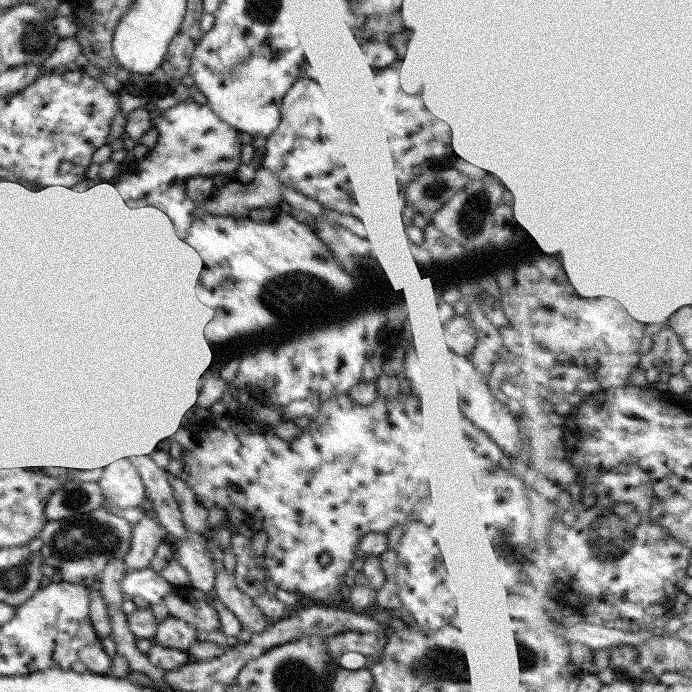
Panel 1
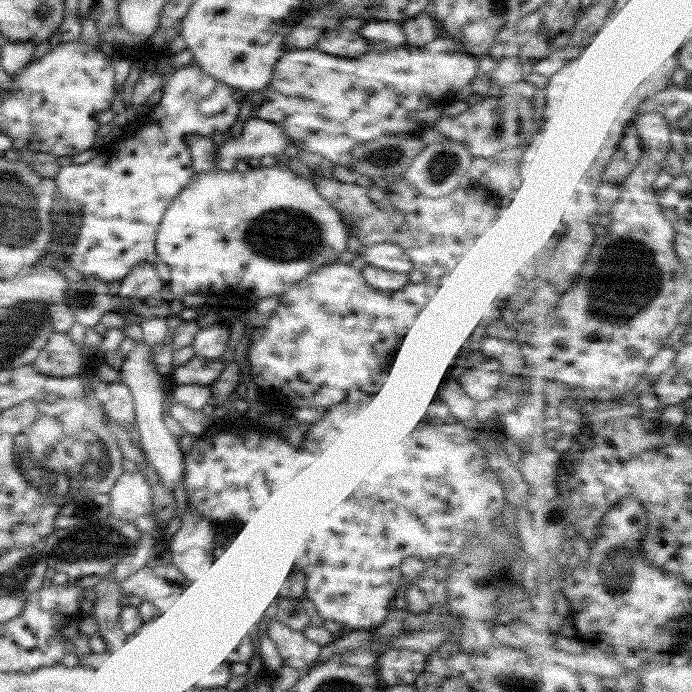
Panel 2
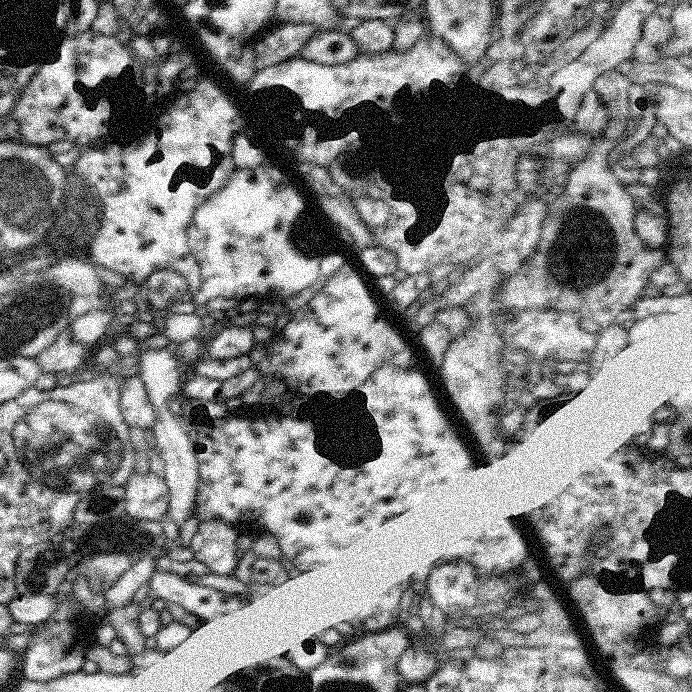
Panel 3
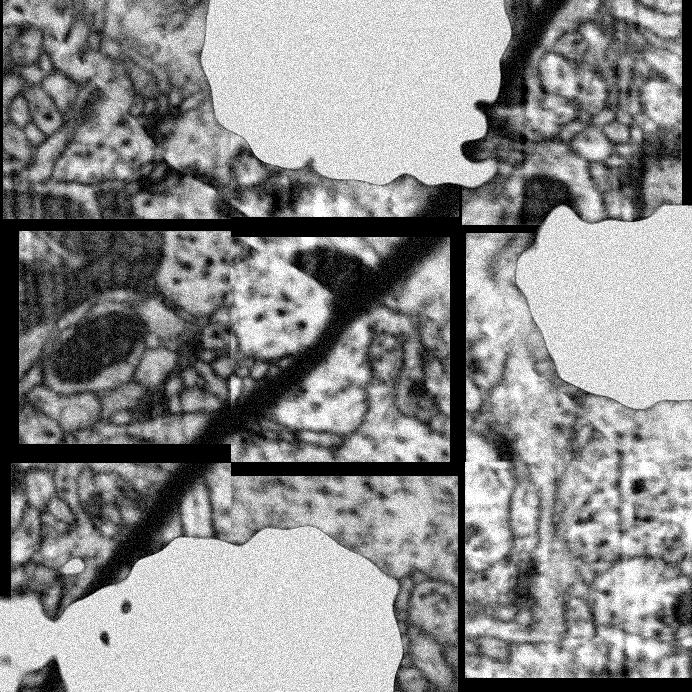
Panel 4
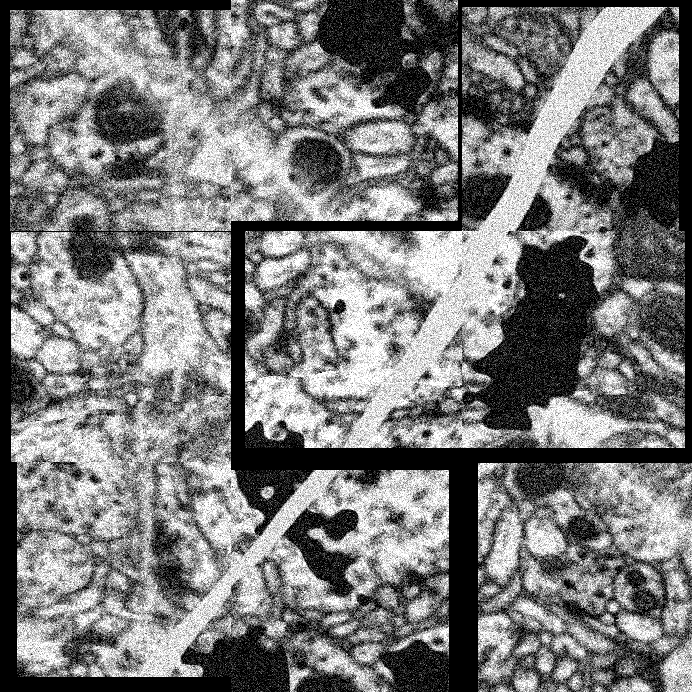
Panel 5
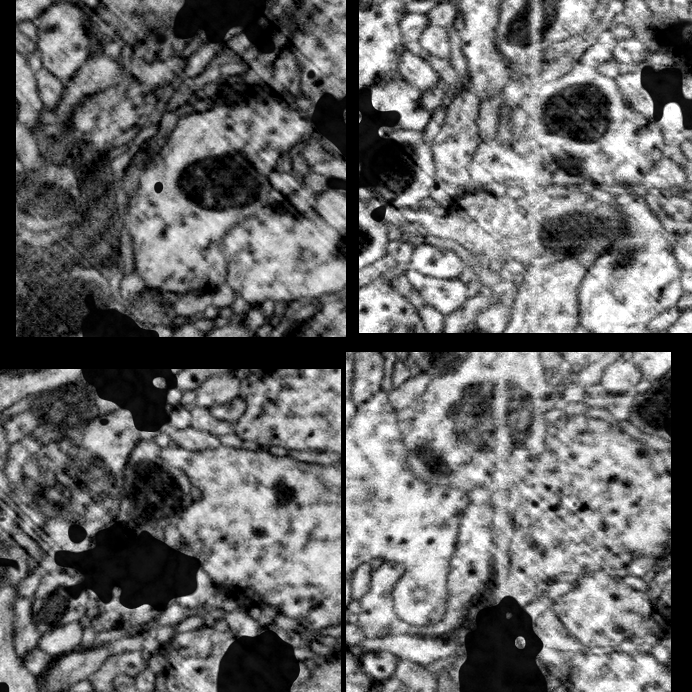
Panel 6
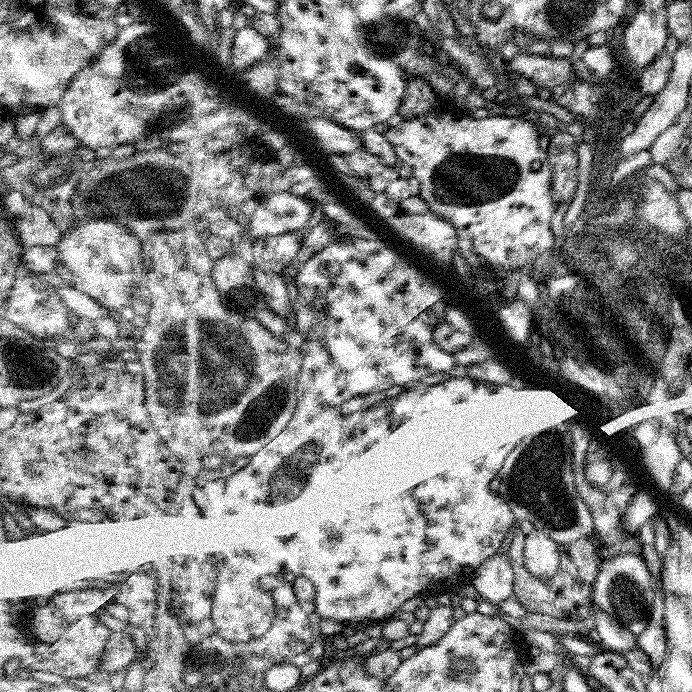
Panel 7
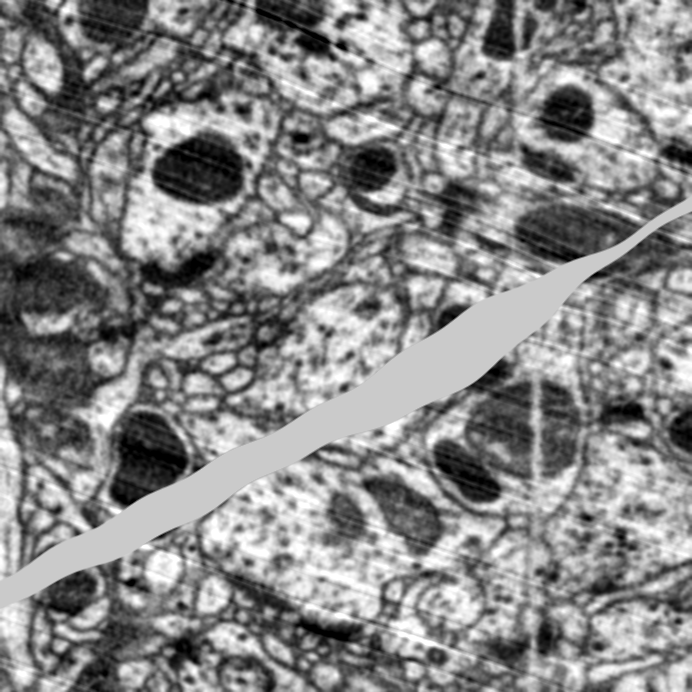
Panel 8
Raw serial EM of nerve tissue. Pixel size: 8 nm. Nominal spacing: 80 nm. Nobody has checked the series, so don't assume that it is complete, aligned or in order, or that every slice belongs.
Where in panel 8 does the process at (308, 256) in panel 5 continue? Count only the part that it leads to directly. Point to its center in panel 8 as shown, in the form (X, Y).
(422, 292)

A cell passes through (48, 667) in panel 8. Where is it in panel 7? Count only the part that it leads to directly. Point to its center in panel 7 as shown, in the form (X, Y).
(653, 640)

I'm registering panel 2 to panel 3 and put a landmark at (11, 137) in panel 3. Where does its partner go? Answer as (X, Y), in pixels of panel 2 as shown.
(1, 151)

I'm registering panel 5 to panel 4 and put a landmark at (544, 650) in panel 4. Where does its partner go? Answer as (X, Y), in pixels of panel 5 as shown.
(151, 622)

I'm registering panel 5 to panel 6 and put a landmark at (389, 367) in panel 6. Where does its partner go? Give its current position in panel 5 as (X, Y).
(292, 331)

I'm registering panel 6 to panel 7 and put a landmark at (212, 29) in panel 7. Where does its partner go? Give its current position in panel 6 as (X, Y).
(477, 29)

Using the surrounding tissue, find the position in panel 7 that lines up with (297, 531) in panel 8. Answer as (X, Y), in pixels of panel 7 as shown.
(412, 527)

